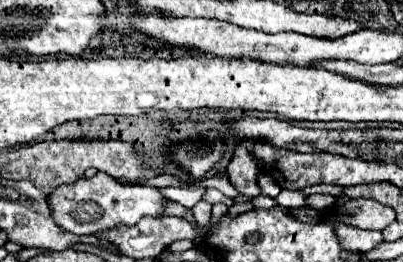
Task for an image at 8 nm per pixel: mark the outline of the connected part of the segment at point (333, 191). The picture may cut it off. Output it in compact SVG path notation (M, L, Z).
M317 184L314 186L307 186L306 188L303 188L302 190L298 190L298 191L302 192L303 194L306 194L306 196L316 193L324 193L337 197L341 194L341 189L342 187L336 185Z

